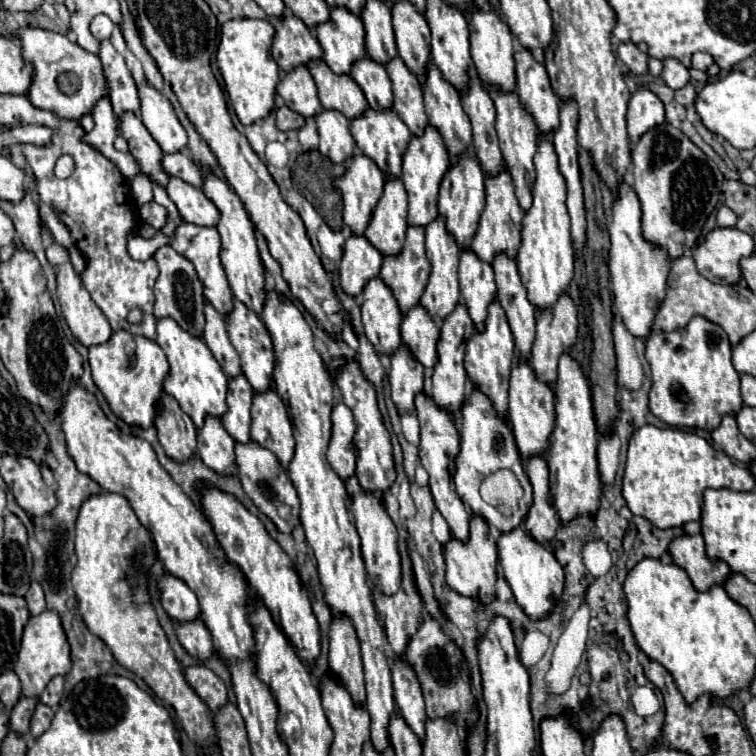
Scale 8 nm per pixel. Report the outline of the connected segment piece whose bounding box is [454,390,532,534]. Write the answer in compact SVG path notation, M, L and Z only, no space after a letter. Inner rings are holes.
M474 390L472 396L468 398L468 402L464 402L464 406L462 406L460 438L462 440L460 440L460 452L456 456L456 474L454 474L454 486L456 486L456 494L460 496L460 500L470 506L474 516L480 516L482 520L492 524L502 534L522 526L522 522L524 522L524 518L528 514L528 508L532 506L532 486L530 486L530 482L528 482L528 478L524 474L524 466L522 466L522 460L520 460L518 448L514 444L514 436L512 436L512 430L510 430L508 422L496 416L496 410L492 408L492 402L480 390ZM498 470L514 472L514 476L518 478L518 482L520 482L520 486L524 490L524 496L518 502L518 512L514 516L510 516L510 518L504 518L494 506L484 502L480 498L480 492L478 492L480 482L486 476L490 476L490 474L494 474Z

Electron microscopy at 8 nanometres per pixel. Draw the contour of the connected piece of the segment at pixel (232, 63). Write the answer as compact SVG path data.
M234 18L222 26L222 38L220 38L216 62L224 78L230 102L236 110L236 116L244 126L266 118L274 108L276 84L280 82L278 64L272 60L272 52L270 52L274 34L276 30L268 20Z

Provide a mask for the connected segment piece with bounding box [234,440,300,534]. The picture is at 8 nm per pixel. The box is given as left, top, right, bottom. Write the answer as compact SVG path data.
M250 440L246 444L236 442L234 454L236 454L238 478L242 482L244 492L250 496L250 500L256 504L256 508L260 512L264 512L278 526L280 532L288 532L290 534L294 530L294 526L298 524L300 500L298 500L298 494L296 494L294 486L292 486L292 482L288 480L286 470L278 462L278 458L270 450L266 450L260 444L256 444L254 440Z

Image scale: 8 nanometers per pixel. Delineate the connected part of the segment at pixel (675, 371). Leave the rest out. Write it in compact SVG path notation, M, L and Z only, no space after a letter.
M694 316L686 328L676 332L654 330L646 340L646 360L652 370L652 388L650 388L650 410L668 426L680 428L702 428L716 430L726 414L736 416L744 402L740 394L740 374L732 366L732 346L726 332L702 316Z

